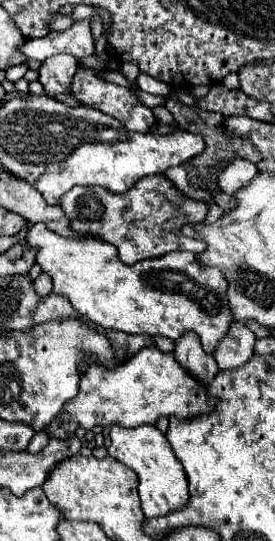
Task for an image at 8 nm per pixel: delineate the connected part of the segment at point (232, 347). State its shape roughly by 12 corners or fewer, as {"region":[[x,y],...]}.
{"region":[[232,323],[214,349],[222,371],[242,367],[254,355],[256,337]]}

